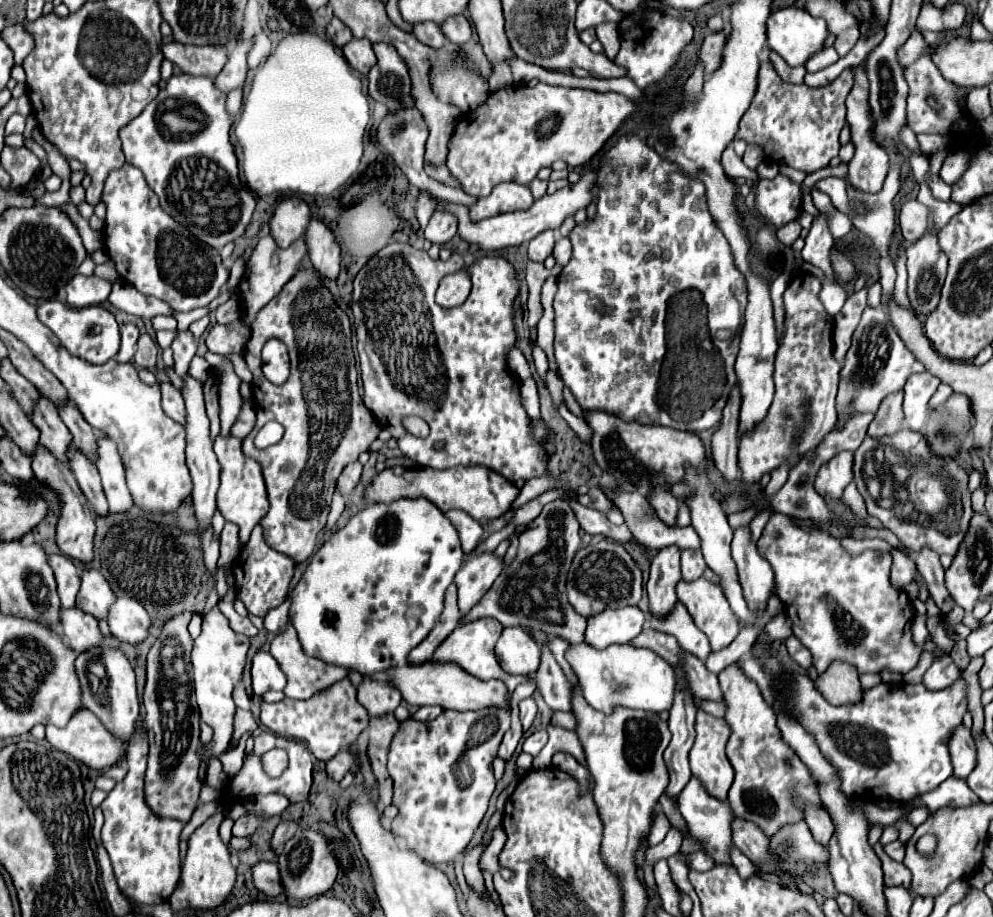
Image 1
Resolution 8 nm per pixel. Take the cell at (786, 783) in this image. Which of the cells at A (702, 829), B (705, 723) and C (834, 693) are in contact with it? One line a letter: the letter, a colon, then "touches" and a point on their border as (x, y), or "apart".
A: touches (730, 808)
B: touches (728, 757)
C: apart

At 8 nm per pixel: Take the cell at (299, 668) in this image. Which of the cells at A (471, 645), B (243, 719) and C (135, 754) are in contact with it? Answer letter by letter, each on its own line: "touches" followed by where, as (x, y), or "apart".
A: apart
B: apart
C: apart

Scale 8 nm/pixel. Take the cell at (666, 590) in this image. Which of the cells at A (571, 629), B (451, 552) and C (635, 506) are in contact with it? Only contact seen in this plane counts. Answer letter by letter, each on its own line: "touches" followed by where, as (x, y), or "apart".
A: apart
B: apart
C: touches (671, 545)

